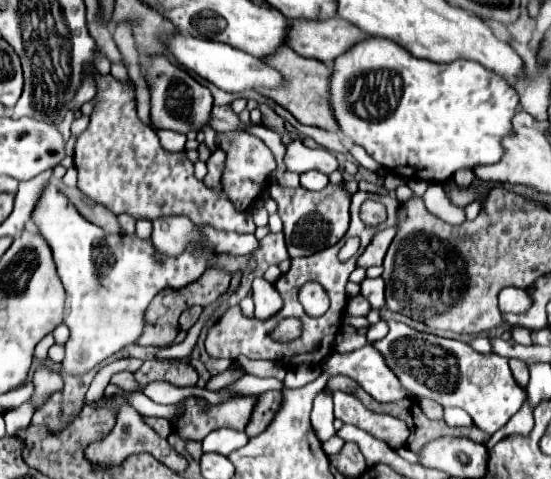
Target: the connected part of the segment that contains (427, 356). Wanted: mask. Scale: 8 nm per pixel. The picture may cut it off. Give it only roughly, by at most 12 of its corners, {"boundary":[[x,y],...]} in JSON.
{"boundary":[[399,321],[371,345],[403,387],[489,435],[525,401],[509,359]]}

